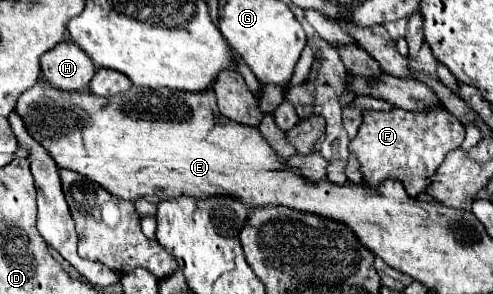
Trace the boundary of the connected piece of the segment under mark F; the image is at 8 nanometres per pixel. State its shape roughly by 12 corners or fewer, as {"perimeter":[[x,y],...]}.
{"perimeter":[[446,109],[364,111],[348,149],[372,189],[428,187],[464,125]]}

